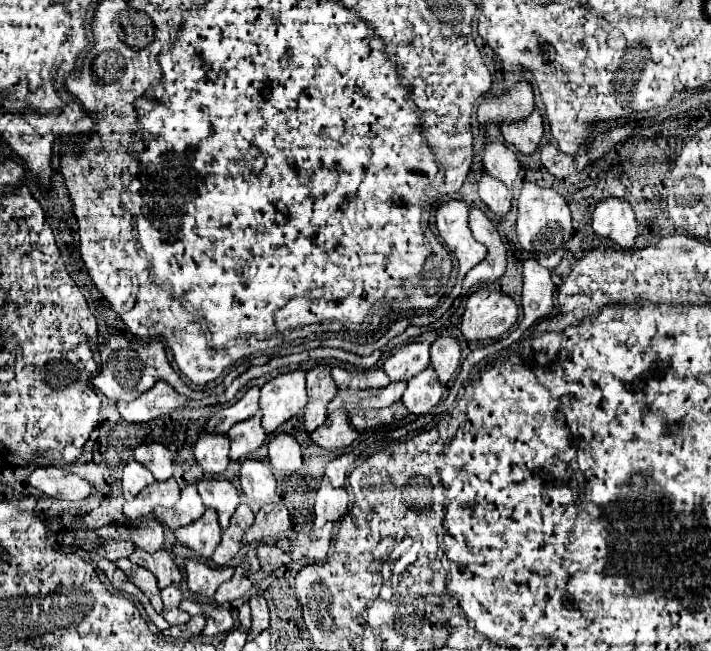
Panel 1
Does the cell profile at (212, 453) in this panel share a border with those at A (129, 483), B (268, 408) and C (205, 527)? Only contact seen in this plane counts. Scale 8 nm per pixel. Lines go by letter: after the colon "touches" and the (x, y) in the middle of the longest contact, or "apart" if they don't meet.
A: apart
B: apart
C: apart

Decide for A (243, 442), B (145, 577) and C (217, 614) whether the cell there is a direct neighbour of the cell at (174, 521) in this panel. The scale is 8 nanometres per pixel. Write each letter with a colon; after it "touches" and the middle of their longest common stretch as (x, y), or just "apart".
A: apart
B: apart
C: apart

